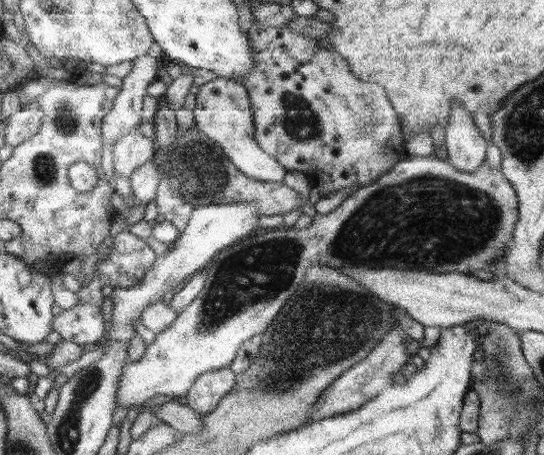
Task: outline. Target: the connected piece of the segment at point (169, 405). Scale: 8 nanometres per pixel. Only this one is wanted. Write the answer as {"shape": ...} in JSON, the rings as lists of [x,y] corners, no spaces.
{"shape":[[[176,399],[159,406],[154,414],[165,424],[182,431],[184,434],[199,432],[204,428],[203,414],[188,404],[178,403]]]}

